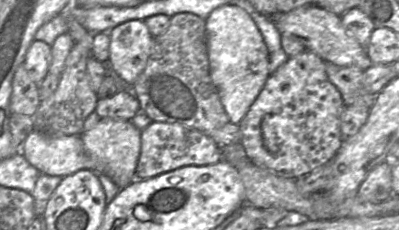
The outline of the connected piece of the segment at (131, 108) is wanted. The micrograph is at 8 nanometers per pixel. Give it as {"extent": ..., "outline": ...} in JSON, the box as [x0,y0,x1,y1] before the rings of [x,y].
{"extent":[95,90,140,120],"outline":[[[122,90],[111,97],[99,99],[95,110],[100,118],[132,120],[140,112],[140,104],[132,91]]]}

